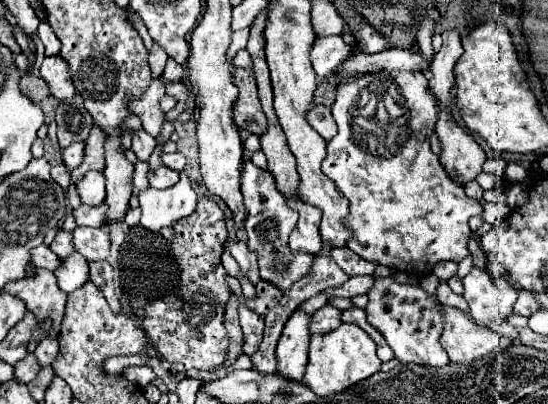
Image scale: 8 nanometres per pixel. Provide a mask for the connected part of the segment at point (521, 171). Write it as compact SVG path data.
M507 164L503 172L505 172L505 176L507 176L513 184L519 184L519 182L525 182L525 180L527 180L527 170L525 170L521 164Z

